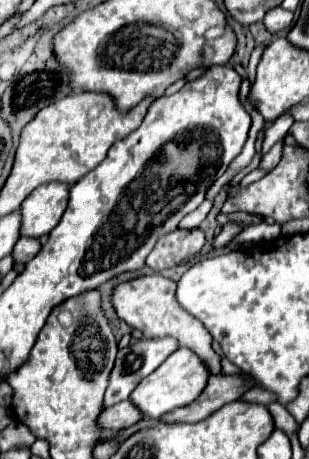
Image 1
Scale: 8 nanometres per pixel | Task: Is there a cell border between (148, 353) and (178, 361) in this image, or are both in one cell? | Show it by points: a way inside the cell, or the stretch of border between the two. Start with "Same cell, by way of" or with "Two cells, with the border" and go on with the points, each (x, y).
Two cells, with the border (129, 400), (132, 391), (142, 382), (142, 379), (153, 373), (179, 347)

